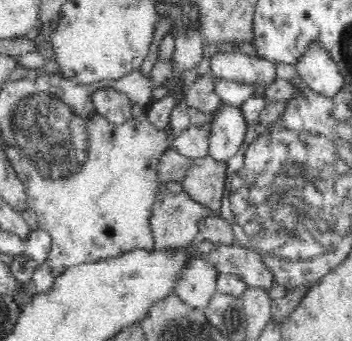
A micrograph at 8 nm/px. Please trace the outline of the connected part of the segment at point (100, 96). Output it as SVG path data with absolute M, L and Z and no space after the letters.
M106 88L94 92L94 107L99 117L113 124L121 124L132 119L130 107L132 102L126 95Z

